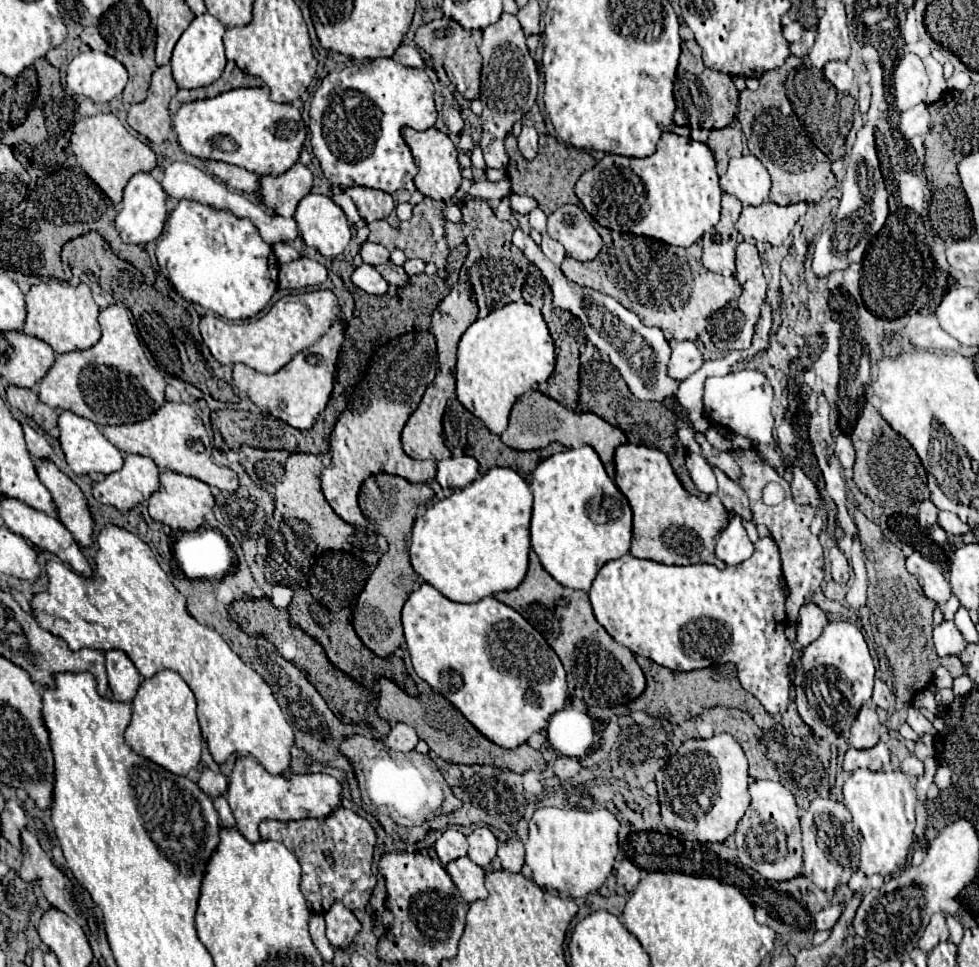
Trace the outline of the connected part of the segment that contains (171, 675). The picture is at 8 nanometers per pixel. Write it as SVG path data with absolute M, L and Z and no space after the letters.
M161 670L161 672L157 672L157 676L143 680L131 704L133 704L133 718L125 730L125 742L137 754L143 754L145 758L153 760L155 764L159 764L165 770L179 774L179 776L187 776L193 768L199 766L199 762L201 762L201 728L199 728L197 714L195 714L197 704L195 704L195 696L193 696L191 688L185 684L185 680L177 672Z

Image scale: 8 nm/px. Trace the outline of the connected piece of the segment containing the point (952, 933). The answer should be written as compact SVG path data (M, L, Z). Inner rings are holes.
M947 916L947 928L949 928L949 938L953 944L959 944L961 938L963 938L963 926L953 918L953 916Z

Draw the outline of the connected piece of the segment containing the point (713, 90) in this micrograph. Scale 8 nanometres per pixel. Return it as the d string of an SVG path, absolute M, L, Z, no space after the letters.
M709 68L701 70L701 84L707 90L707 118L711 122L709 128L725 128L731 124L737 112L737 88L729 74L713 72Z

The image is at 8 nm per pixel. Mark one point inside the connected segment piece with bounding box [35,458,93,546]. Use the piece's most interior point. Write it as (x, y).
(72, 512)

